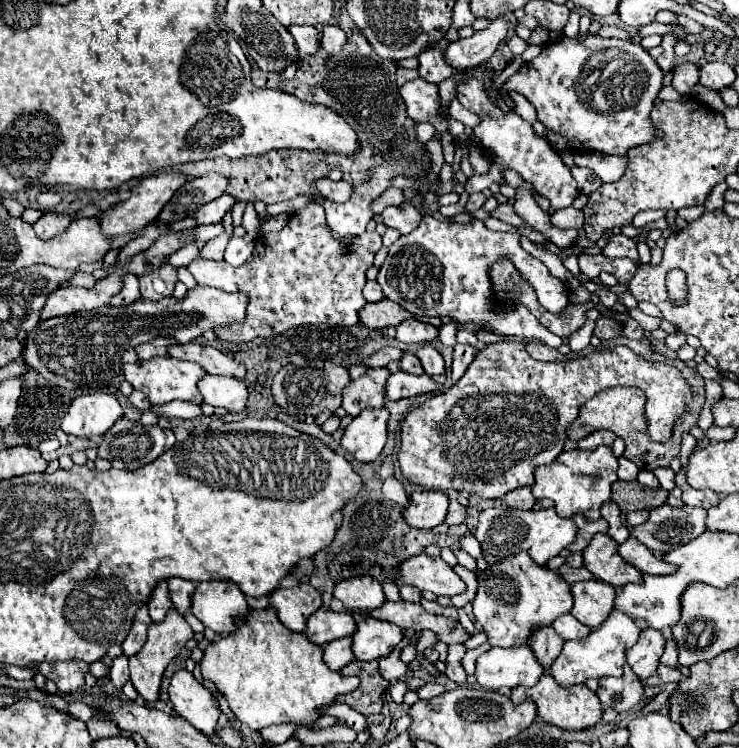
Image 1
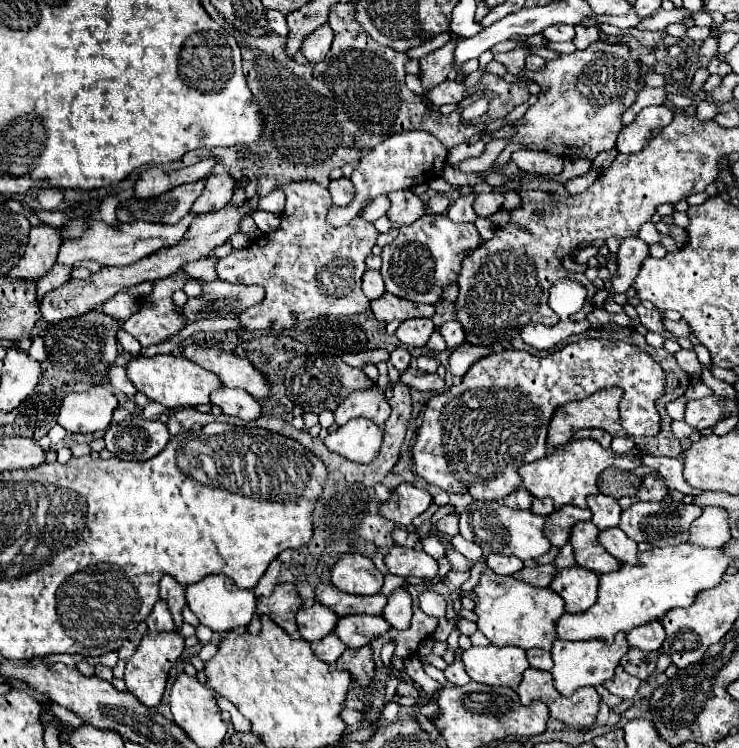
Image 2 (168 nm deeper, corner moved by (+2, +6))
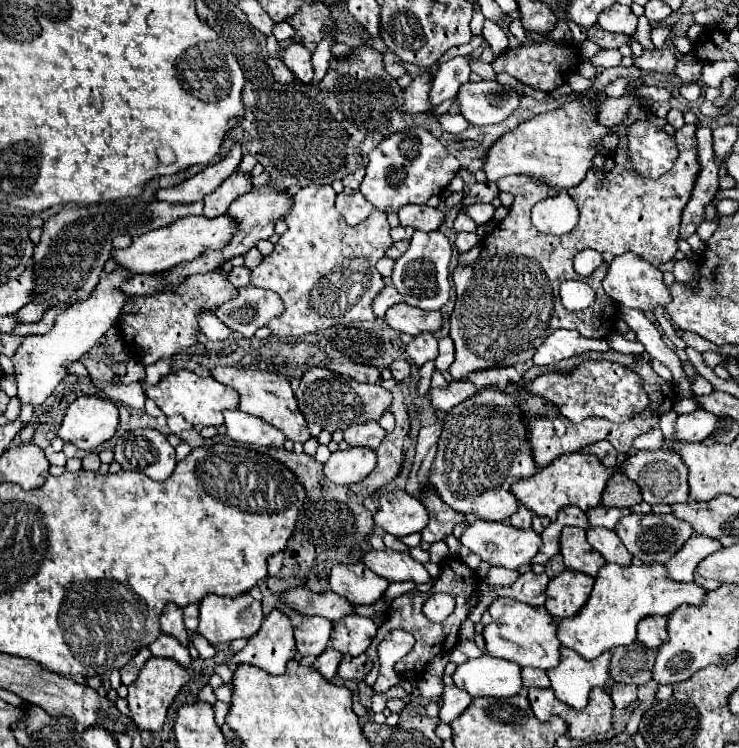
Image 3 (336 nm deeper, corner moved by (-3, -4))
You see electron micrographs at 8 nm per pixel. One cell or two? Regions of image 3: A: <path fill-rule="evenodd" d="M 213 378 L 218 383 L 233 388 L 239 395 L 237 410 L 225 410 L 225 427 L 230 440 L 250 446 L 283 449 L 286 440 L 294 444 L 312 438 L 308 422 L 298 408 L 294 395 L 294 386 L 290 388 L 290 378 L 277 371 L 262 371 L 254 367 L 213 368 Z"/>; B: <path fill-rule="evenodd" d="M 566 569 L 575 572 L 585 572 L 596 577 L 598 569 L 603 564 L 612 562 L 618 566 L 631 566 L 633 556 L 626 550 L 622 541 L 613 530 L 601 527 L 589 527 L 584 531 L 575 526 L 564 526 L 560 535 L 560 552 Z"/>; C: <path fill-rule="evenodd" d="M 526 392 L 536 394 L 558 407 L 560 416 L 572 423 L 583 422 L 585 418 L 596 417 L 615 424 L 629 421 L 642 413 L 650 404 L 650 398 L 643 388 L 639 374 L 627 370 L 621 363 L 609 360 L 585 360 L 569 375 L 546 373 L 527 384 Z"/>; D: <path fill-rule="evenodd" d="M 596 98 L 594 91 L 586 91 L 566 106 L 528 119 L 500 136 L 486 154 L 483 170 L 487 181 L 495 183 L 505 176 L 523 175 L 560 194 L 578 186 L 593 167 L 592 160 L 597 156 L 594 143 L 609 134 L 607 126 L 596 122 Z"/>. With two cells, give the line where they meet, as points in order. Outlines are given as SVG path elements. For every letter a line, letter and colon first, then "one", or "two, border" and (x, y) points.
A: two, border (238, 409), (270, 423), (287, 439)
B: two, border (585, 531), (587, 541), (605, 562)
C: one
D: one

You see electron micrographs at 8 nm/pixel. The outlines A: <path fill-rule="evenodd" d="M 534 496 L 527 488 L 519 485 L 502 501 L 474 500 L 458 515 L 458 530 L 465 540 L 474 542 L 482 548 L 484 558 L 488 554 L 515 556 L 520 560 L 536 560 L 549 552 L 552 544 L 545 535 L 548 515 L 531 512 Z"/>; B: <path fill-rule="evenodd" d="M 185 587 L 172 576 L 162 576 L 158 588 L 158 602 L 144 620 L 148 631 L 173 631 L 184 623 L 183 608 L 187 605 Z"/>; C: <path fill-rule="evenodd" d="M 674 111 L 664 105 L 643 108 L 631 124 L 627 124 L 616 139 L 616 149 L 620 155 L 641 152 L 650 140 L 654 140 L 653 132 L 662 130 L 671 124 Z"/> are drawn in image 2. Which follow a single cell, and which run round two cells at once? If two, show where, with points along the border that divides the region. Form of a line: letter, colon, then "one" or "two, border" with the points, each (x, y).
A: two, border (502, 500), (509, 507), (530, 509)
B: two, border (159, 598), (168, 608), (169, 615), (176, 628)
C: one

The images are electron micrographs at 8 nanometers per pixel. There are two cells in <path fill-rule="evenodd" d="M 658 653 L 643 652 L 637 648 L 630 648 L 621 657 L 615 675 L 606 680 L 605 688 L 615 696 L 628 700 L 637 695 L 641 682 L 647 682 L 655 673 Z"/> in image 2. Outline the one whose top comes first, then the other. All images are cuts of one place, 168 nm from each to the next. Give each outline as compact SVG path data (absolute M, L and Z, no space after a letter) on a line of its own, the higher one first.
M630 648L621 657L620 665L627 673L647 682L655 673L658 653L643 652L637 648Z
M620 665L617 666L615 675L606 680L603 686L615 696L623 698L622 700L628 700L637 695L641 682L640 678L627 673Z

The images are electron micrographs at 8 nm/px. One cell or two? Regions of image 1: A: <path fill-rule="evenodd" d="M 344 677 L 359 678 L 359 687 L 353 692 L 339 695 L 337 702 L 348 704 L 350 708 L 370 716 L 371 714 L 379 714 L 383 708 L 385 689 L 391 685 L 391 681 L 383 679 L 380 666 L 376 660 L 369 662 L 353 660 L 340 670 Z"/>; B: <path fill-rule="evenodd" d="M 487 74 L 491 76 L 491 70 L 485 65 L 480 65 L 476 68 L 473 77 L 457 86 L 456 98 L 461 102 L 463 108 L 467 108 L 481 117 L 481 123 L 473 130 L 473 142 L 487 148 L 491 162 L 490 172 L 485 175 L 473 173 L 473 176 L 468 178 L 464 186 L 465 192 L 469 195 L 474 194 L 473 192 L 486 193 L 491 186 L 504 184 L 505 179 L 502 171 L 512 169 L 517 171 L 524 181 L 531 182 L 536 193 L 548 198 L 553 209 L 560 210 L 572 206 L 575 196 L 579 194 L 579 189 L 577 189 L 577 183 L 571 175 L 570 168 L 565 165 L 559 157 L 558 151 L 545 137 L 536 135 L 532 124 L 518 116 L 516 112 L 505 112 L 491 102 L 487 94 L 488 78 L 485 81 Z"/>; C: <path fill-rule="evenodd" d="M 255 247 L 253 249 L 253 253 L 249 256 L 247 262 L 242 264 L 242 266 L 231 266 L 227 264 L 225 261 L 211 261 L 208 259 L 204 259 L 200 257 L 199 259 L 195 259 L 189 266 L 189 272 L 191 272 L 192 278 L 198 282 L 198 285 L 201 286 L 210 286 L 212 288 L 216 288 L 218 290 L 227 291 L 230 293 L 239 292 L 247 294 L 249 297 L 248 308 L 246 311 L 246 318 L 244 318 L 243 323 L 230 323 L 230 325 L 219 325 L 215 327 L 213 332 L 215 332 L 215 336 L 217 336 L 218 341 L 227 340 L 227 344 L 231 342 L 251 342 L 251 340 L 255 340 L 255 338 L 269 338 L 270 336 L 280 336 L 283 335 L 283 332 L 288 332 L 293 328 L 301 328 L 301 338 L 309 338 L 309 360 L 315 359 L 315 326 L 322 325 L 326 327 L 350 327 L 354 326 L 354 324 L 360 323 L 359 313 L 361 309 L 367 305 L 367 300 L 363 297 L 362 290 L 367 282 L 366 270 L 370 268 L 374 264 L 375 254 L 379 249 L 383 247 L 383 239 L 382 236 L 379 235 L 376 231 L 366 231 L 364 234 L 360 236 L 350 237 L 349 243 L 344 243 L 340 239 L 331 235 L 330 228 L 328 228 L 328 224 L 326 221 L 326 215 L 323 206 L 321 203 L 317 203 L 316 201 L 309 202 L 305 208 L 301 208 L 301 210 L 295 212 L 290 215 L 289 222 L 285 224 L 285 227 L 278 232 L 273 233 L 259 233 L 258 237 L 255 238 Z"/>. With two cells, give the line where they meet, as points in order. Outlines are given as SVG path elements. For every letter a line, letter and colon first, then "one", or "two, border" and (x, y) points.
A: one
B: one
C: one

